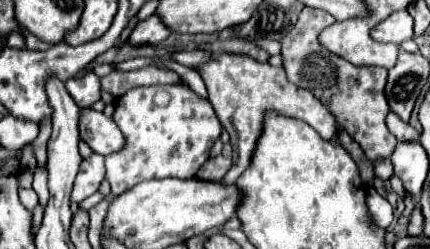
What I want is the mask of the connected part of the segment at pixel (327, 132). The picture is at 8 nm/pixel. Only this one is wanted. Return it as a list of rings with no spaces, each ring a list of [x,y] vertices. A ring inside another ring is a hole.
[[[215,53],[205,65],[197,65],[195,71],[203,77],[207,85],[207,97],[213,105],[221,125],[231,135],[231,147],[233,147],[233,165],[223,175],[221,183],[231,185],[237,181],[237,177],[247,169],[251,153],[255,149],[255,141],[261,133],[261,121],[265,111],[275,109],[281,115],[301,119],[309,123],[323,139],[337,137],[339,125],[327,113],[327,107],[319,103],[307,89],[299,89],[297,85],[291,85],[287,81],[287,75],[281,67],[273,67],[269,63],[259,63],[247,55],[235,55],[235,53]]]

